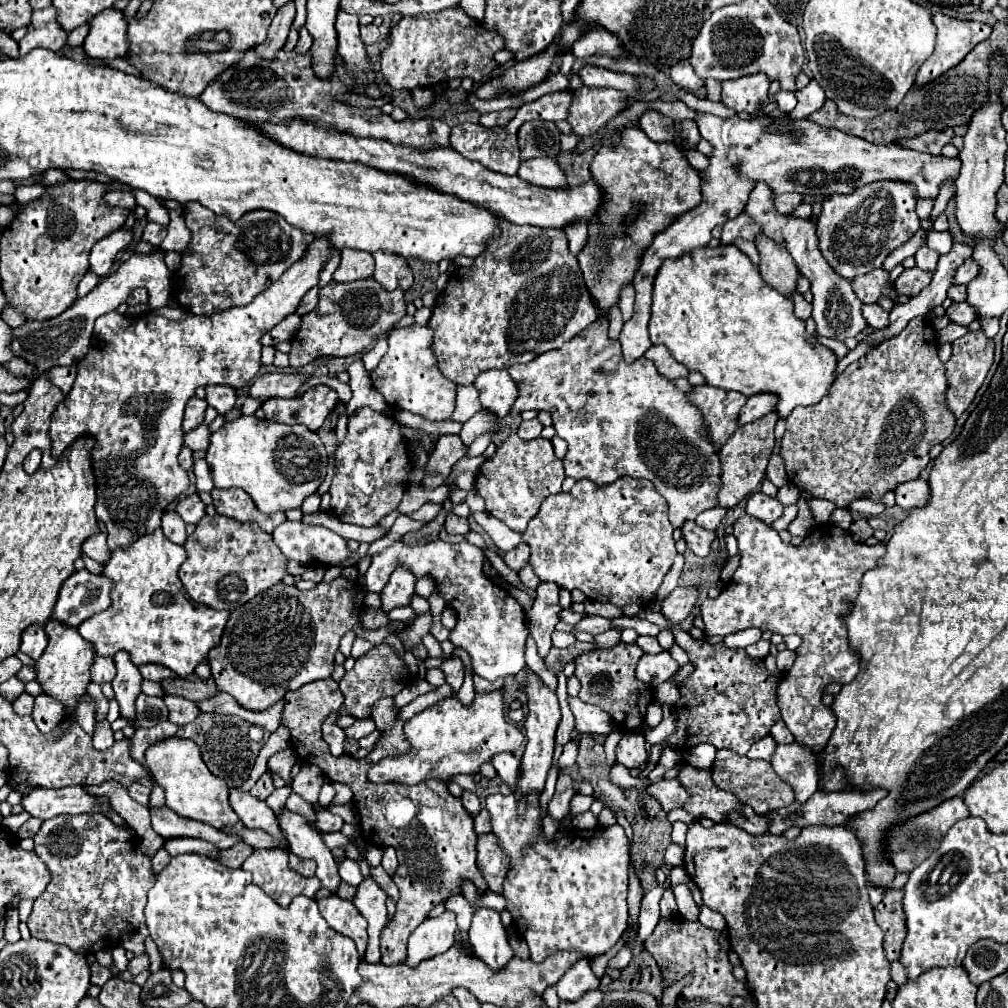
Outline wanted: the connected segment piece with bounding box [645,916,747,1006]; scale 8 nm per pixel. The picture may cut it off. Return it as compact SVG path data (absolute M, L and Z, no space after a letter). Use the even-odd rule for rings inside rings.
M661 918L655 932L645 940L645 948L653 954L653 958L657 960L657 964L665 970L665 978L667 982L663 984L663 988L671 986L673 982L681 980L685 974L693 972L693 982L681 990L683 996L687 998L695 998L701 996L705 1000L717 1002L721 1006L729 1006L733 996L745 996L747 994L747 986L741 980L735 980L731 974L731 964L727 958L727 948L719 946L717 938L721 932L705 928L701 922L689 922L683 918L671 918L665 920ZM723 980L723 982L721 982Z

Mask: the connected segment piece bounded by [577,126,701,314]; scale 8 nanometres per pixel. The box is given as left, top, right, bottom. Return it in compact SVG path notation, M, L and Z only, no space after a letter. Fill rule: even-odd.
M637 126L623 128L619 144L601 146L597 150L591 162L591 176L605 190L605 204L593 224L589 224L587 246L577 258L585 284L595 298L599 312L605 314L607 308L619 300L621 286L633 280L641 254L651 244L653 236L665 230L675 216L701 202L701 176L687 162L681 148L673 142L653 142ZM633 202L639 202L639 214L633 226L623 230L623 220Z

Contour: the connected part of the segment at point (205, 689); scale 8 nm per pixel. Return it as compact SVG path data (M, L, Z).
M189 674L187 678L171 678L171 680L163 680L161 682L163 692L165 694L175 694L175 696L183 696L187 700L199 702L205 700L209 696L213 696L217 692L217 686L213 680L199 680L195 674Z

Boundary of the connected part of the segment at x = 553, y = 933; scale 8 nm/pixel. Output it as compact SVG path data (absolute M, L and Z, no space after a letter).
M515 794L487 796L487 810L491 814L491 830L499 836L505 854L511 858L511 870L503 882L503 894L509 892L507 910L513 916L517 932L527 940L531 958L543 960L559 950L581 952L583 956L599 956L607 952L623 936L627 928L627 876L629 876L629 838L619 824L597 828L593 836L565 836L561 842L545 840L539 826L539 796L529 796L529 806L523 816L515 814Z

